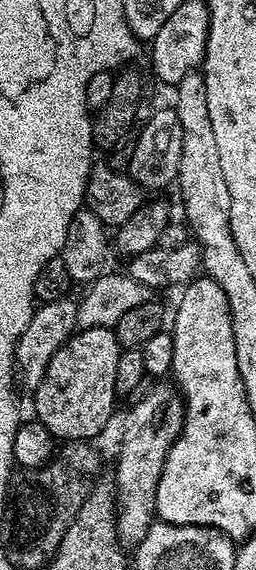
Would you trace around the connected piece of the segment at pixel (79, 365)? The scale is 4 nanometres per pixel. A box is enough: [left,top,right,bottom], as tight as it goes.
[33,329,121,440]

